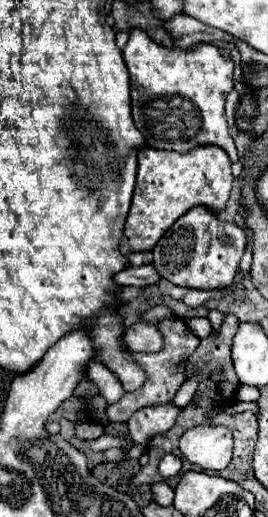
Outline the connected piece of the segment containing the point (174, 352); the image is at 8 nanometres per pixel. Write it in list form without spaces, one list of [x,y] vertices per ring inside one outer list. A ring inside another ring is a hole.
[[[179,316],[173,318],[165,318],[159,324],[159,332],[163,336],[163,348],[161,352],[153,352],[153,354],[135,354],[125,350],[125,354],[131,356],[131,360],[141,366],[147,374],[145,384],[135,390],[135,392],[125,392],[125,396],[115,402],[115,404],[107,404],[105,408],[105,418],[109,422],[127,422],[137,410],[145,408],[145,406],[155,406],[155,404],[167,404],[169,400],[173,400],[173,396],[177,394],[179,386],[185,382],[185,360],[197,350],[199,346],[199,338],[191,332],[191,328],[187,326],[187,322]],[[169,386],[171,386],[171,396],[169,396]]]

